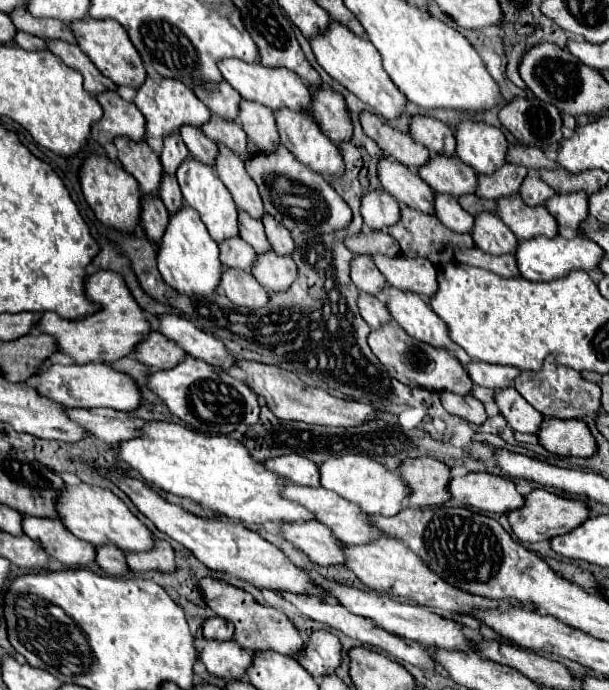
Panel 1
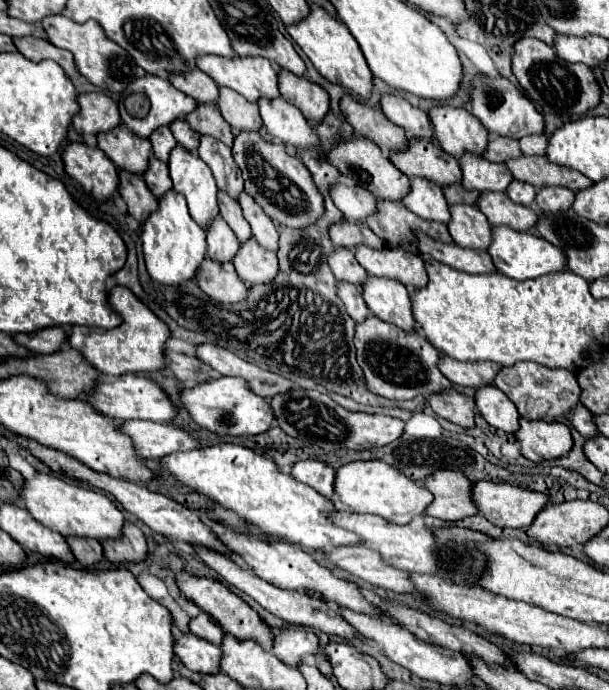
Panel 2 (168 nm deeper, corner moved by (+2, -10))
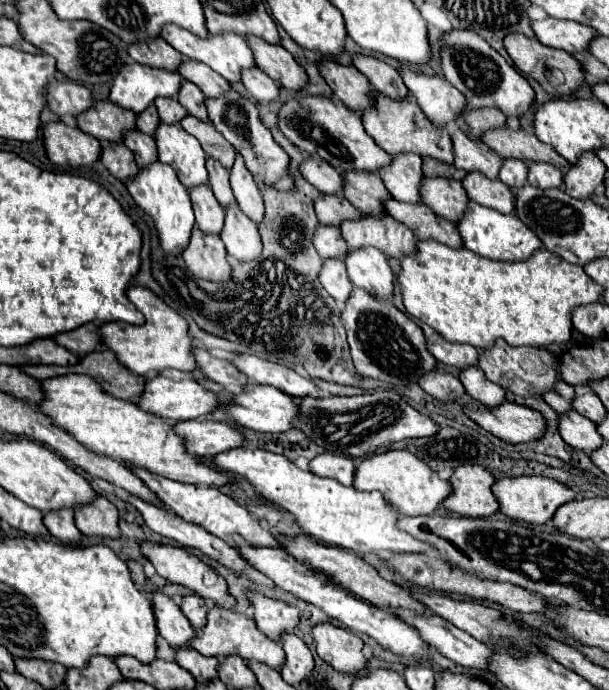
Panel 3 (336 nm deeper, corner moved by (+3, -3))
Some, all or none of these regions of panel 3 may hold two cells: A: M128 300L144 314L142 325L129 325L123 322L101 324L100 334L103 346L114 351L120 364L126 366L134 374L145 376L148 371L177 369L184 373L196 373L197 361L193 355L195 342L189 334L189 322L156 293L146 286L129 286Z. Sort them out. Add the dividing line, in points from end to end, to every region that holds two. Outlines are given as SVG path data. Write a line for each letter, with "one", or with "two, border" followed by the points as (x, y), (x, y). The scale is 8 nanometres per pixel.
A: one

